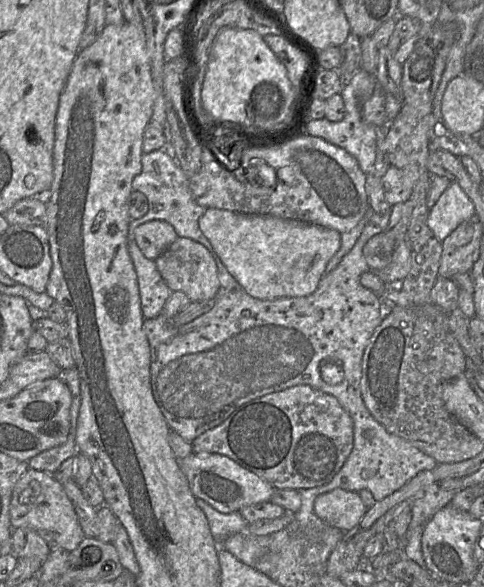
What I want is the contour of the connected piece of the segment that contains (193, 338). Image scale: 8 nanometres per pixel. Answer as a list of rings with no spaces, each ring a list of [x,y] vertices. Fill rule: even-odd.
[[[159,149],[156,151],[152,151],[150,153],[143,153],[142,154],[142,171],[140,174],[136,175],[134,179],[132,180],[132,189],[136,191],[142,192],[149,204],[148,212],[139,219],[131,219],[129,224],[129,234],[128,234],[128,251],[130,254],[130,257],[132,259],[136,274],[137,274],[137,281],[138,281],[138,288],[139,288],[139,294],[140,294],[140,303],[141,303],[141,310],[142,314],[145,318],[143,322],[143,330],[146,334],[146,337],[149,342],[150,347],[150,379],[151,379],[151,388],[153,397],[162,412],[168,427],[170,430],[175,431],[177,434],[179,434],[184,440],[188,442],[192,442],[196,437],[201,435],[202,433],[216,427],[217,425],[221,424],[225,419],[227,419],[235,410],[237,410],[242,405],[260,398],[262,396],[265,396],[270,393],[282,391],[284,389],[296,386],[296,385],[309,385],[310,387],[321,391],[323,393],[329,394],[333,397],[335,397],[340,405],[347,411],[347,413],[350,415],[353,421],[353,448],[351,450],[351,453],[349,454],[347,460],[345,461],[342,468],[339,470],[339,472],[335,475],[335,477],[327,484],[314,487],[314,488],[308,488],[308,489],[302,489],[297,490],[301,496],[301,507],[300,509],[292,514],[294,516],[294,521],[290,524],[290,526],[284,530],[288,531],[296,531],[300,527],[302,527],[308,518],[311,518],[311,512],[314,512],[314,502],[316,498],[324,493],[330,492],[336,488],[341,488],[348,491],[353,492],[359,492],[363,489],[369,490],[372,495],[374,496],[374,499],[376,501],[381,501],[387,496],[391,495],[395,491],[402,488],[407,482],[409,482],[412,478],[417,476],[420,472],[432,470],[434,469],[438,463],[430,456],[426,455],[422,451],[420,451],[418,448],[416,448],[414,445],[412,445],[410,442],[402,439],[401,437],[398,437],[394,434],[389,433],[385,427],[380,424],[373,415],[369,412],[366,405],[364,404],[362,394],[361,394],[361,378],[362,378],[362,358],[365,351],[365,348],[372,337],[373,333],[377,329],[378,326],[383,322],[385,316],[387,315],[384,308],[382,308],[382,300],[381,296],[376,295],[373,291],[370,289],[364,287],[360,282],[360,276],[365,272],[372,272],[375,275],[377,275],[377,271],[379,270],[373,270],[371,269],[368,264],[366,263],[364,256],[363,256],[363,247],[368,242],[370,238],[372,238],[374,235],[381,233],[382,229],[372,223],[367,223],[354,244],[353,248],[347,253],[343,259],[340,261],[338,266],[332,270],[328,274],[324,274],[318,284],[317,289],[310,295],[304,296],[304,297],[283,297],[278,298],[274,300],[261,300],[254,297],[251,297],[248,295],[242,288],[235,289],[233,291],[225,291],[222,290],[220,287],[220,291],[218,295],[214,299],[214,306],[211,310],[208,312],[196,317],[191,322],[182,325],[180,327],[175,327],[172,325],[172,321],[161,314],[161,311],[163,309],[163,306],[167,299],[172,294],[171,289],[167,286],[165,281],[163,280],[161,274],[159,273],[155,262],[153,260],[147,259],[140,248],[137,246],[135,239],[134,239],[134,230],[139,225],[146,223],[148,221],[152,220],[161,220],[166,221],[172,227],[174,228],[176,234],[178,237],[185,238],[186,236],[192,238],[192,240],[200,243],[202,246],[204,246],[208,251],[211,250],[211,248],[208,248],[208,245],[211,245],[209,240],[204,236],[202,233],[200,227],[199,227],[199,219],[204,214],[206,208],[199,205],[190,190],[189,187],[189,179],[183,172],[182,168],[179,166],[177,161],[175,160],[174,156],[170,156],[167,153],[167,150],[165,149]],[[366,430],[371,431],[371,438],[367,439],[364,437],[364,432]]]

